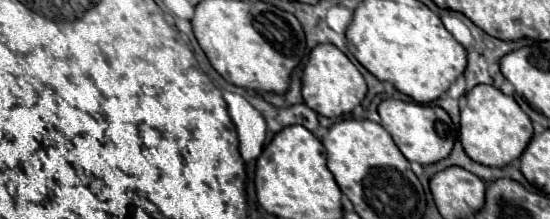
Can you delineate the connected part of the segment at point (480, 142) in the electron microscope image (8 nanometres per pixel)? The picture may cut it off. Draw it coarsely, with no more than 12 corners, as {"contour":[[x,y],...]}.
{"contour":[[488,84],[466,94],[460,142],[484,166],[520,158],[530,118]]}

